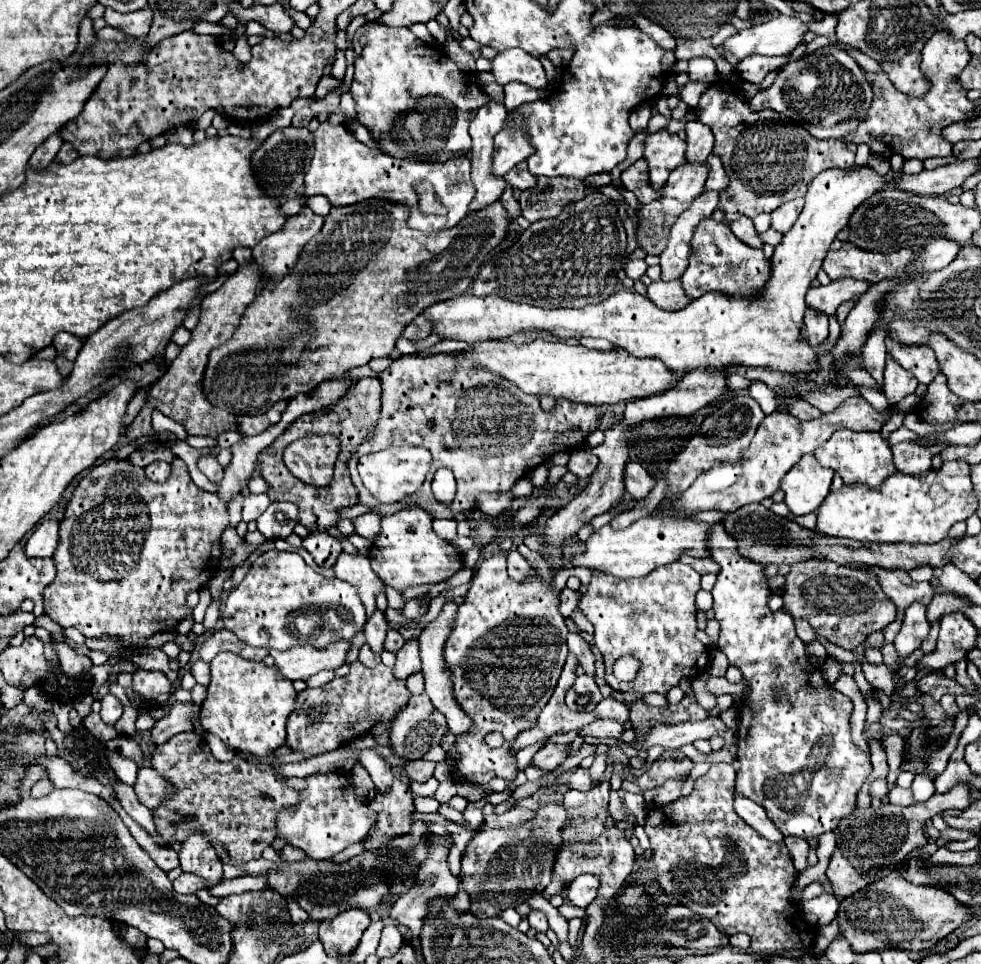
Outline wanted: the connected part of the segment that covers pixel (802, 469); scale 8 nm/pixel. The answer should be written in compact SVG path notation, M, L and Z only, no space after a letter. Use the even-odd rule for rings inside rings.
M804 455L800 459L800 463L796 463L796 467L792 467L792 471L788 471L788 475L784 475L784 479L782 479L782 491L786 493L784 503L788 503L788 509L794 515L808 515L808 513L816 511L822 505L822 501L826 499L826 495L830 493L832 477L834 477L832 469L820 467L816 463L814 455Z

